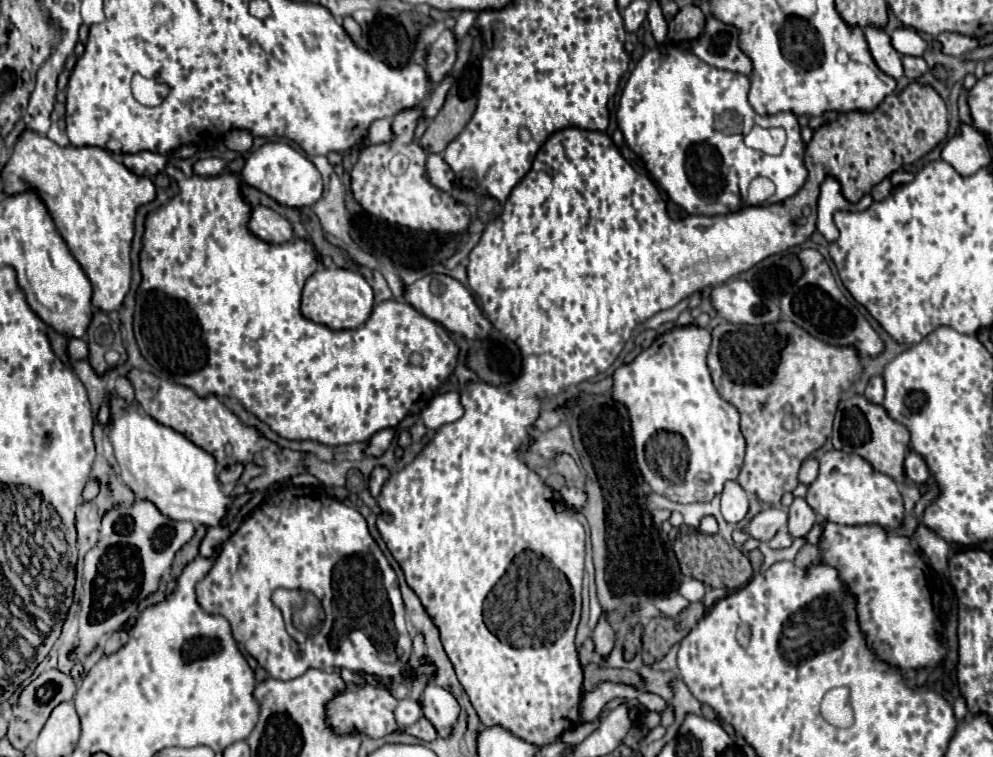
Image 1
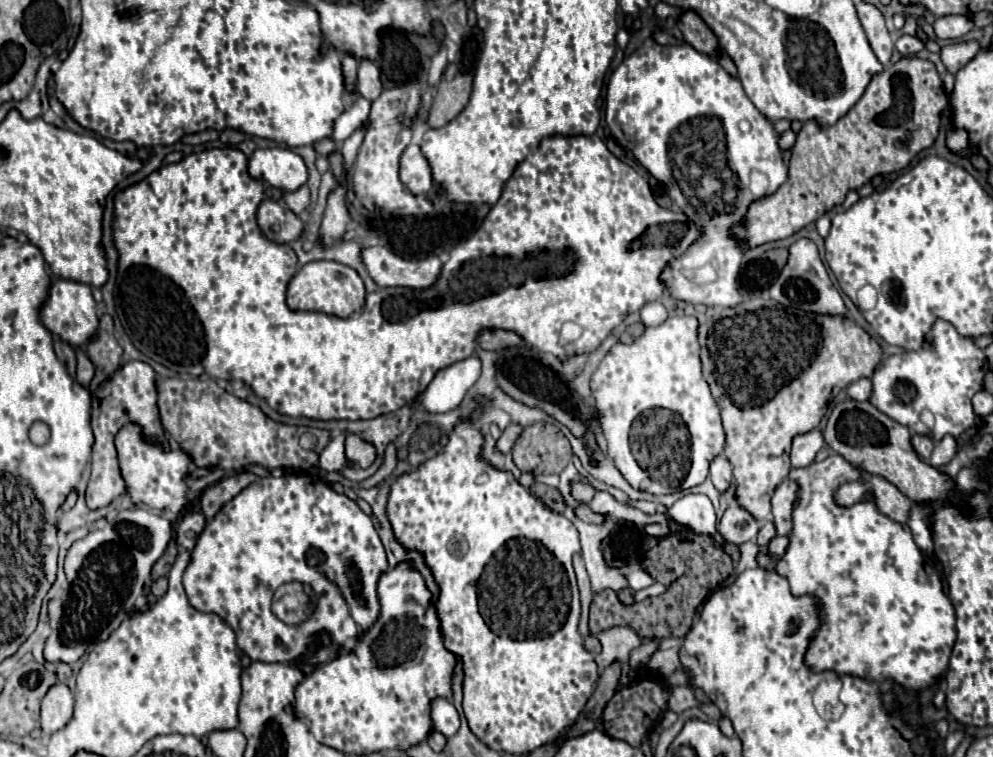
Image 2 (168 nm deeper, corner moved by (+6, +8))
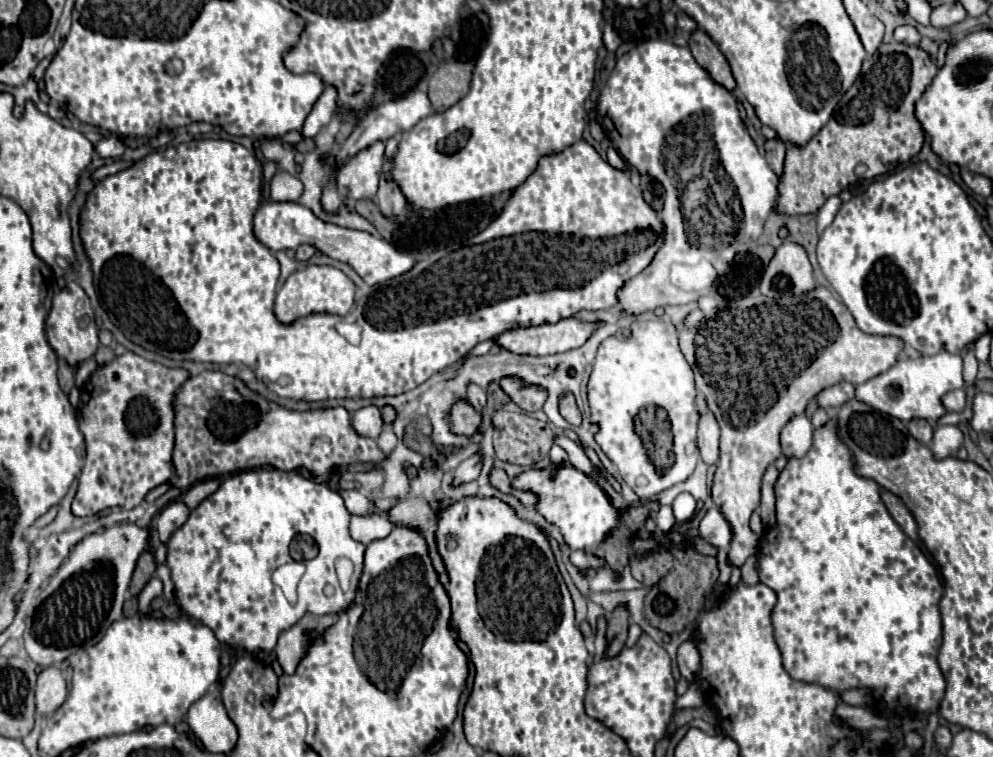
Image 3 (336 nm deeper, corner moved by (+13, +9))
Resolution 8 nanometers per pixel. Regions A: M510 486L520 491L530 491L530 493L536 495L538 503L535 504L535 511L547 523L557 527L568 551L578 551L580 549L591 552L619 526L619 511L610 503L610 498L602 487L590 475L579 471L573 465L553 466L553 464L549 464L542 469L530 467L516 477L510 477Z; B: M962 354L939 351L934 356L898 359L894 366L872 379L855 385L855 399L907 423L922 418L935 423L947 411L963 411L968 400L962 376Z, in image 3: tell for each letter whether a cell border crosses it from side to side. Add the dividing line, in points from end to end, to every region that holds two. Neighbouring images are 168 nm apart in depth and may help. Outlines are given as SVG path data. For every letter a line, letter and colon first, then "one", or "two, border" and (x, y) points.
A: one
B: two, border (965, 388), (952, 389), (942, 398), (943, 407), (946, 411)

